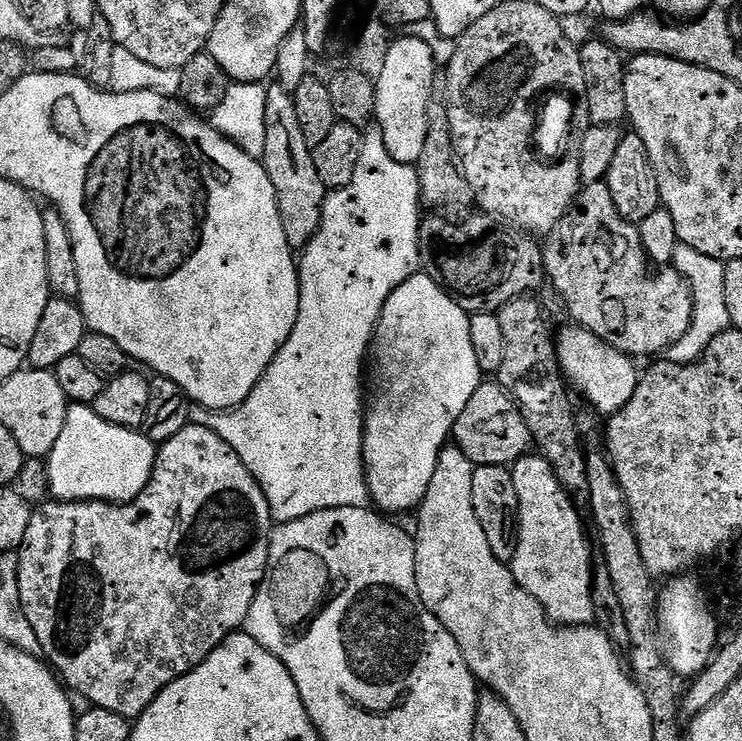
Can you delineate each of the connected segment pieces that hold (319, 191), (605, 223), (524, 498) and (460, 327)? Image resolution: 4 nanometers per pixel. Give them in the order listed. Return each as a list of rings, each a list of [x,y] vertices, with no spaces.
[[[279,82],[267,85],[266,94],[266,150],[262,163],[266,174],[270,174],[270,182],[274,182],[274,194],[278,198],[278,214],[282,218],[282,230],[286,230],[286,242],[294,250],[303,250],[316,236],[322,222],[326,189],[322,178],[318,178],[318,170],[314,167],[312,148],[302,135],[302,126],[298,122],[298,110],[294,106],[292,92],[283,88]]]
[[[607,183],[584,184],[572,209],[560,219],[552,232],[547,233],[542,247],[544,275],[550,288],[552,284],[551,291],[560,297],[561,305],[566,312],[568,308],[579,327],[602,338],[614,346],[614,350],[622,350],[622,354],[633,358],[659,357],[673,348],[686,330],[690,330],[692,291],[688,281],[672,266],[661,267],[653,276],[648,276],[650,261],[644,251],[640,229],[635,224],[625,222],[622,214],[618,214]]]
[[[525,454],[511,465],[514,478],[514,494],[518,494],[518,514],[520,529],[518,534],[518,550],[514,550],[514,558],[510,567],[518,586],[526,590],[546,610],[546,614],[557,625],[575,626],[578,624],[591,625],[598,613],[592,601],[592,544],[588,541],[588,532],[584,529],[584,520],[580,517],[577,501],[568,495],[568,491],[558,482],[550,462],[546,462],[539,454]]]
[[[426,274],[410,277],[390,294],[382,310],[370,349],[370,372],[371,368],[372,396],[370,392],[364,421],[364,481],[368,483],[368,495],[381,513],[413,511],[426,498],[430,478],[434,478],[438,458],[449,443],[458,414],[466,410],[466,402],[474,398],[474,390],[482,383],[474,342],[470,342],[469,313],[434,278]]]

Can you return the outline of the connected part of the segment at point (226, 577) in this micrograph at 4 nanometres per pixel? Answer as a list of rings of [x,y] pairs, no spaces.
[[[189,422],[185,428],[178,430],[178,434],[174,434],[174,438],[170,438],[159,445],[156,454],[156,465],[152,471],[150,482],[142,490],[142,494],[138,494],[133,500],[122,504],[114,504],[106,500],[70,500],[65,502],[53,499],[51,501],[52,504],[48,503],[44,502],[32,508],[32,517],[30,518],[29,528],[26,530],[26,538],[20,543],[18,549],[20,558],[20,565],[18,566],[18,590],[20,591],[22,610],[26,614],[26,618],[30,618],[30,626],[34,626],[34,634],[38,634],[38,642],[40,643],[40,651],[43,659],[55,669],[59,679],[71,691],[77,692],[78,694],[86,694],[86,698],[90,698],[93,708],[101,708],[104,713],[112,712],[124,722],[135,721],[152,705],[154,698],[158,698],[158,694],[162,690],[166,690],[166,686],[173,684],[179,676],[185,676],[187,672],[193,672],[226,637],[232,635],[234,632],[241,631],[247,625],[250,606],[258,594],[260,583],[264,580],[264,575],[268,569],[268,559],[270,558],[270,542],[272,541],[274,521],[270,506],[266,502],[266,494],[262,494],[262,490],[258,486],[256,479],[252,477],[250,470],[246,470],[242,458],[238,458],[238,454],[234,454],[234,450],[230,450],[230,446],[226,442],[222,442],[222,438],[218,438],[218,434],[214,434],[214,430],[210,430],[201,424]]]

